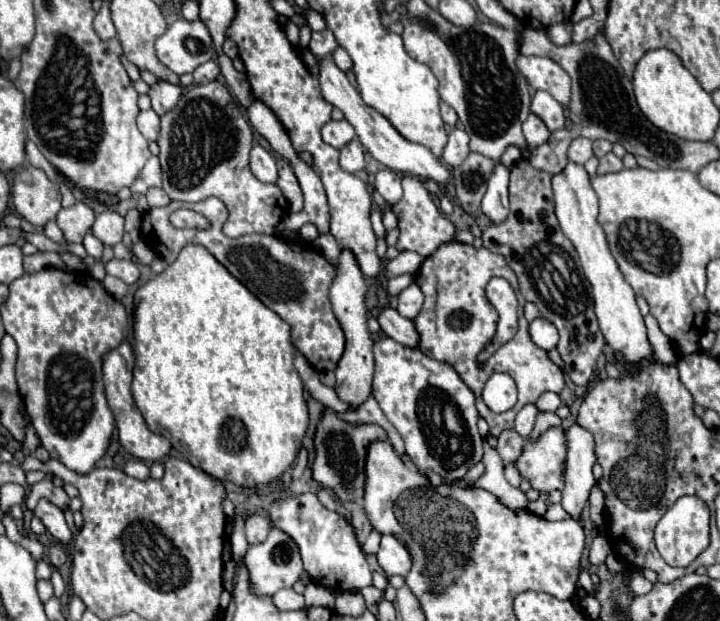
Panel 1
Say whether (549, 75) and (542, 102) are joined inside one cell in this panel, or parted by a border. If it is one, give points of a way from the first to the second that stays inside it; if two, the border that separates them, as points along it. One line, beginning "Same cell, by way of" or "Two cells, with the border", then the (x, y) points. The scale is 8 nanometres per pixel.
Two cells, with the border (533, 91), (548, 91), (564, 108), (567, 109)

